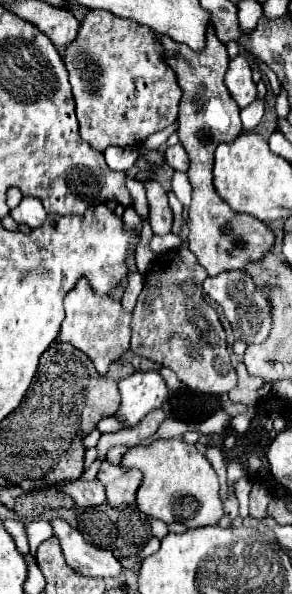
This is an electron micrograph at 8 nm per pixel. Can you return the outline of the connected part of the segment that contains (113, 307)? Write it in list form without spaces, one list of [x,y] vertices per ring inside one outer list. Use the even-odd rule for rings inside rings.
[[[77,283],[75,291],[71,291],[65,297],[65,321],[59,331],[59,341],[71,343],[75,349],[85,353],[97,367],[97,373],[105,375],[109,363],[117,361],[129,349],[129,337],[131,337],[129,323],[131,323],[131,313],[125,313],[119,301],[111,297],[99,299],[87,287],[87,283]]]

